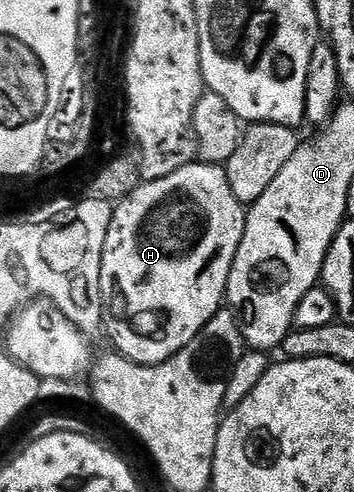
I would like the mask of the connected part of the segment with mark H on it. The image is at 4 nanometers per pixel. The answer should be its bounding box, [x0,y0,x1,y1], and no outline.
[100,162,247,364]

